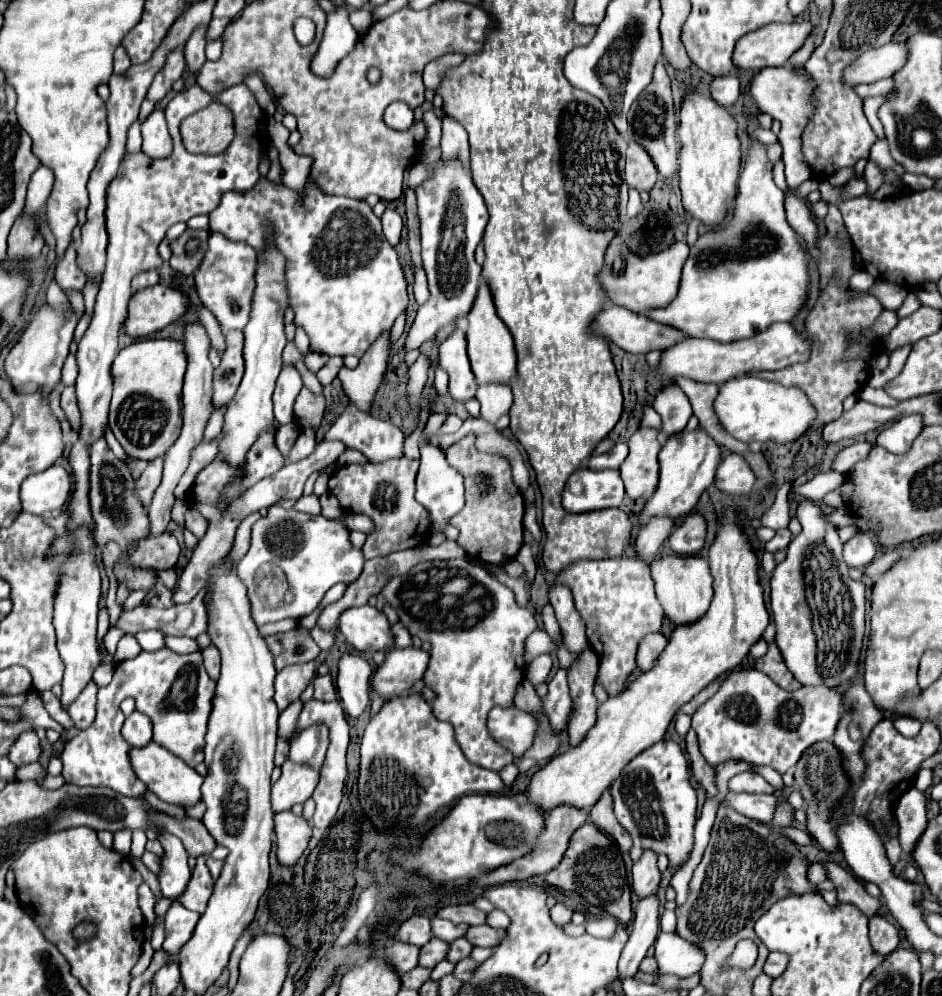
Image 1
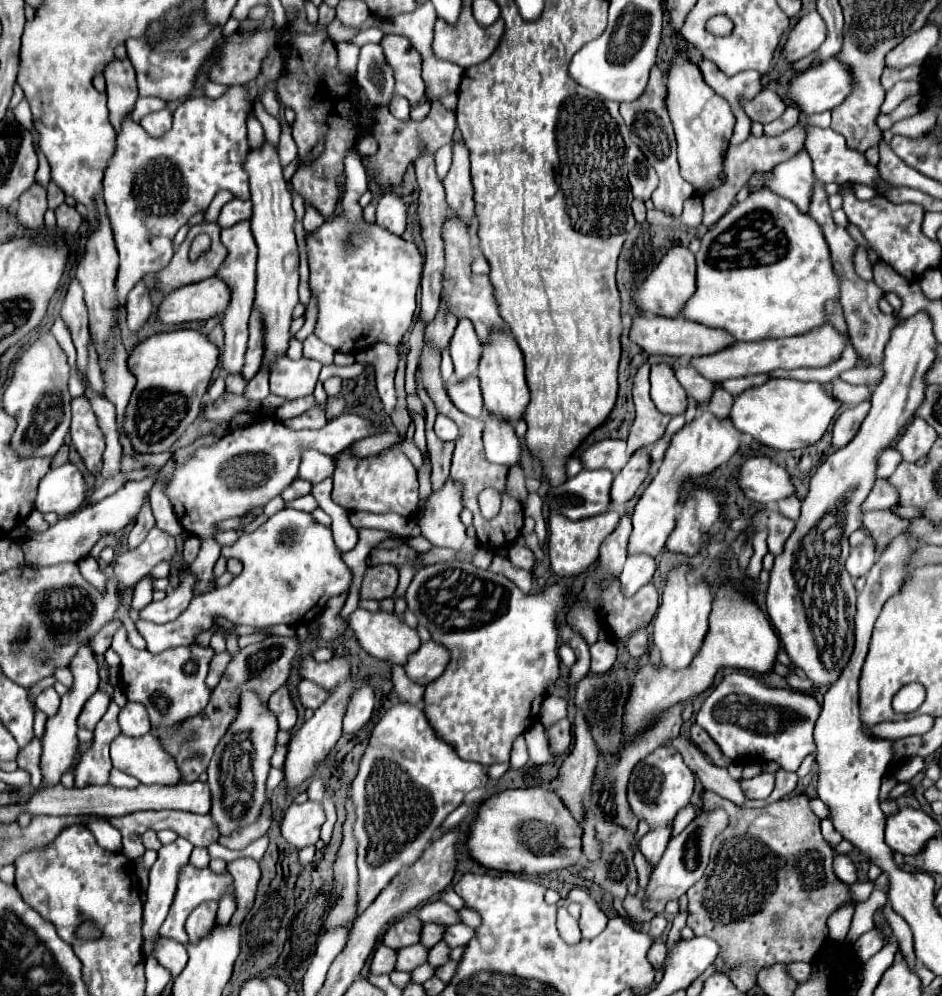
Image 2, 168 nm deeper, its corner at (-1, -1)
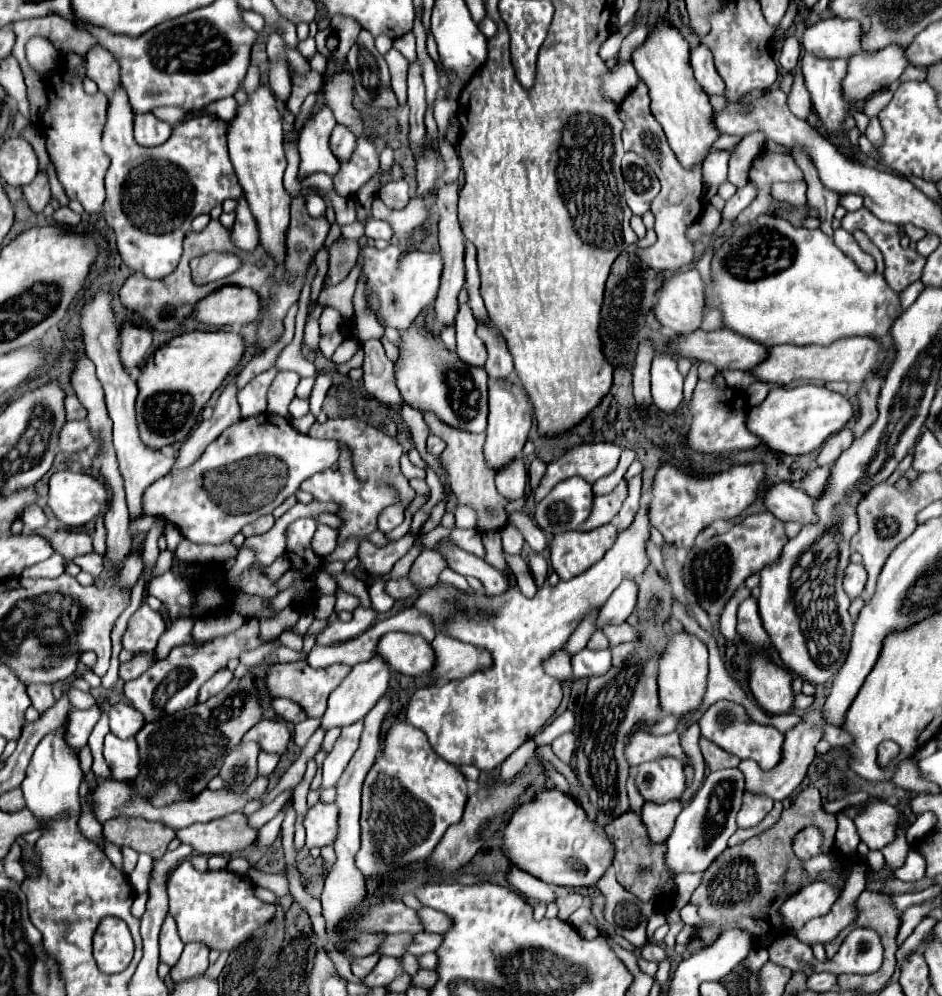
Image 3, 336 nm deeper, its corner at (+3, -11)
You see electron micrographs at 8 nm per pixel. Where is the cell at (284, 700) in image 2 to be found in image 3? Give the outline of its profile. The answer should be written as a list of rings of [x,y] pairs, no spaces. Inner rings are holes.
[[[261,720],[243,736],[243,740],[255,740],[261,744],[261,750],[275,754],[283,754],[287,750],[289,738],[291,734],[287,726],[279,720]]]

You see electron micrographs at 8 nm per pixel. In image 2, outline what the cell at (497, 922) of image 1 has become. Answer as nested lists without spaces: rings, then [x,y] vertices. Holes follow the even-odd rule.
[[[461,908],[461,910],[457,910],[457,914],[461,918],[461,924],[465,924],[469,928],[477,928],[481,924],[481,918],[477,918],[477,914],[473,914],[473,910],[469,910],[469,908]]]

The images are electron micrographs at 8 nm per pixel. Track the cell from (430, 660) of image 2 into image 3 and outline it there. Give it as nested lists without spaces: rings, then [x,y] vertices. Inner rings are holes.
[[[437,634],[431,642],[435,652],[435,664],[431,668],[431,678],[435,682],[451,682],[469,676],[479,668],[487,668],[491,664],[489,652],[475,648],[471,644],[459,642],[451,636]]]

